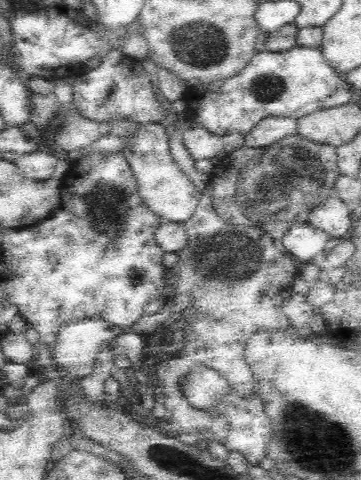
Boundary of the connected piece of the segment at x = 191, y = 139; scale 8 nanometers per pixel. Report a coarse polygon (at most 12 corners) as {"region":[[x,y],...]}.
{"region":[[203,127],[180,134],[193,160],[216,160],[222,137]]}

